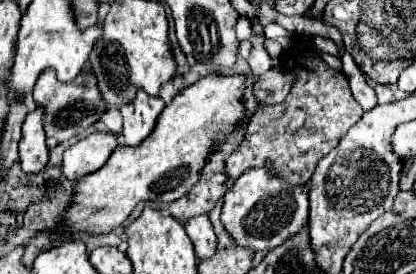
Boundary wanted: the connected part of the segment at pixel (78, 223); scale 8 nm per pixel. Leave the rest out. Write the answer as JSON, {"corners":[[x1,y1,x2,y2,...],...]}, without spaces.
{"corners":[[209,73,185,87,181,95,163,109,153,133,137,147,117,147,109,161,95,173,83,177,73,193,73,205,63,215,69,235,75,231,107,233,121,227,139,201,177,201,197,181,205,163,221,141,243,121,243,89,247,75]]}

